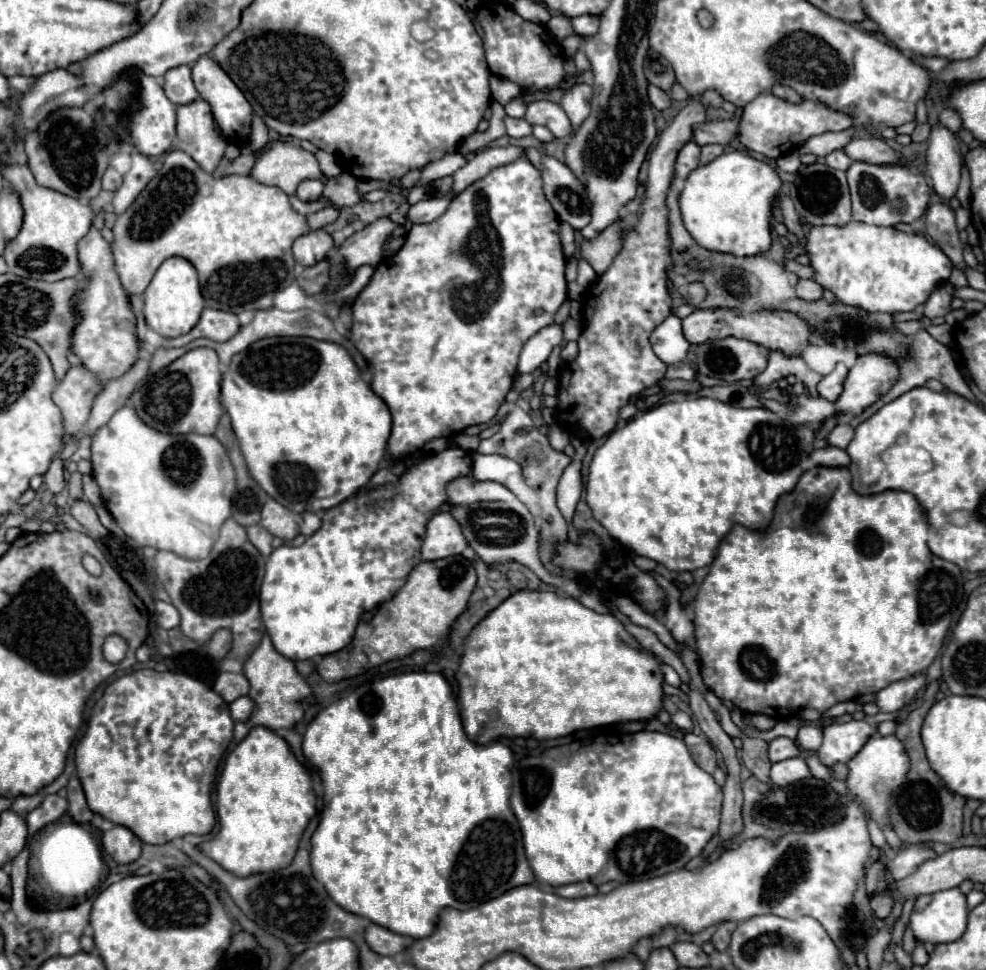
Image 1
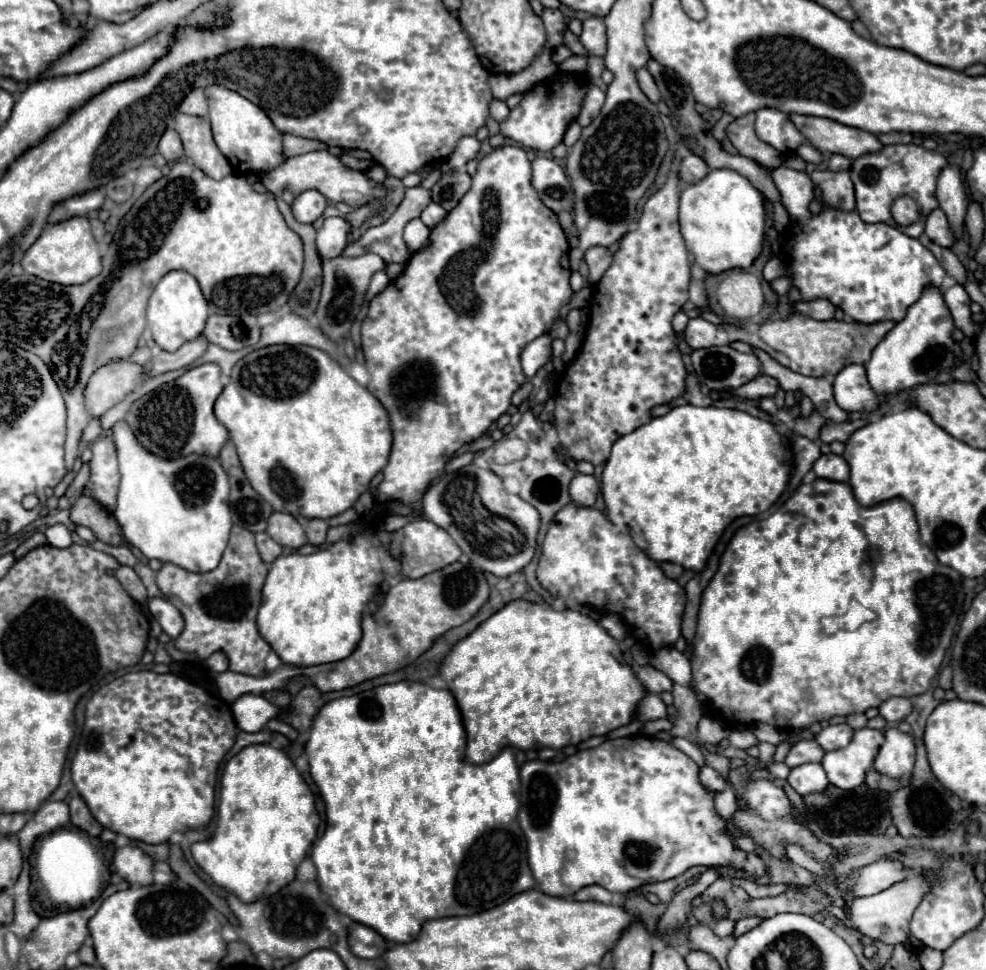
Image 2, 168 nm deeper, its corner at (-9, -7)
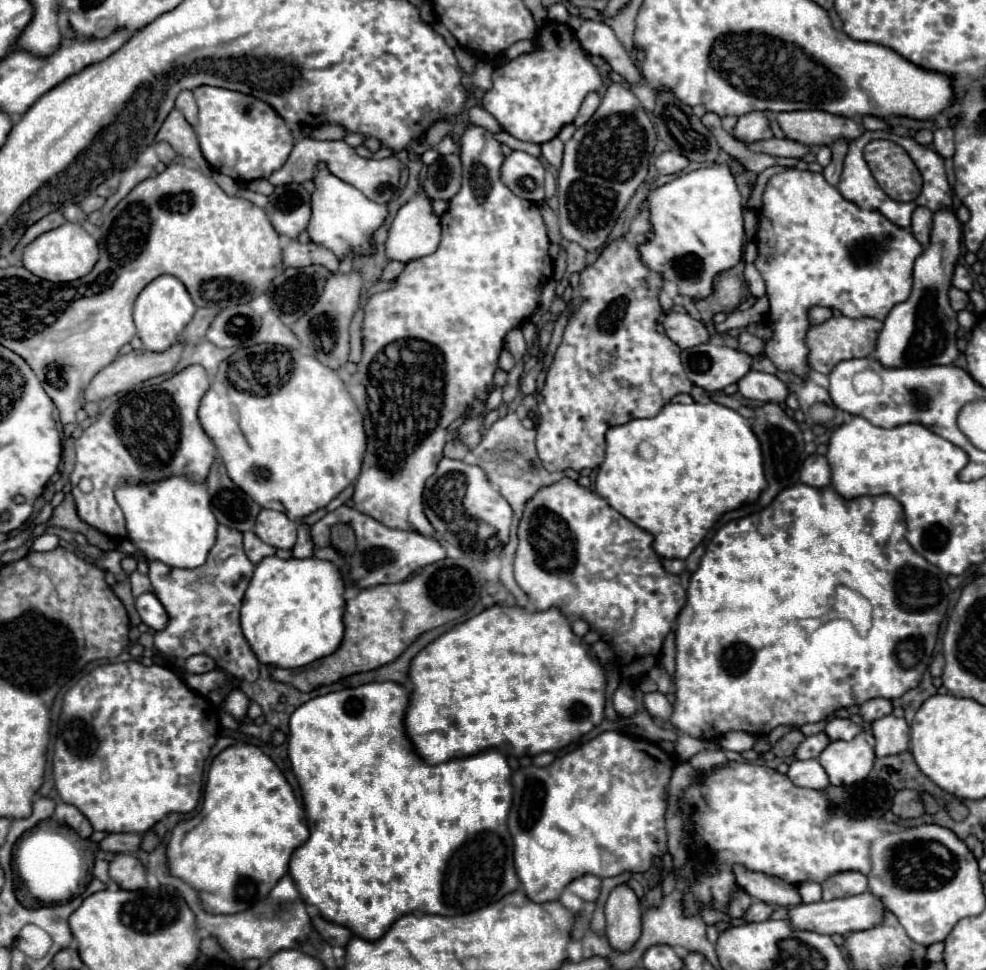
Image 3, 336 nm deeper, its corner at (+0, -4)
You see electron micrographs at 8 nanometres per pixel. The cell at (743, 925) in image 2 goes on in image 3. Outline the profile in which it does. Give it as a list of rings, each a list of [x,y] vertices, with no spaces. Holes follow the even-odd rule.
[[[756,901],[756,903],[752,903],[752,907],[746,911],[744,919],[746,919],[746,921],[766,921],[766,919],[770,919],[772,911],[774,911],[772,905],[762,903],[762,901]]]

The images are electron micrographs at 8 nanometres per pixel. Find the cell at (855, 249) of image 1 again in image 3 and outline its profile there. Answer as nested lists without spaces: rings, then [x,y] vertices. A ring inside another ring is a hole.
[[[784,169],[782,173],[776,173],[768,179],[758,215],[756,247],[758,257],[754,265],[766,281],[766,295],[770,303],[766,325],[772,329],[772,339],[766,341],[764,355],[768,355],[778,371],[788,371],[798,377],[810,377],[812,373],[806,347],[806,331],[810,327],[808,311],[814,305],[822,305],[836,309],[846,317],[874,317],[884,321],[890,309],[896,303],[906,301],[910,295],[912,267],[916,257],[922,253],[922,247],[918,241],[914,241],[910,231],[894,225],[880,211],[860,209],[856,203],[844,199],[840,191],[824,179],[822,173],[800,169]]]

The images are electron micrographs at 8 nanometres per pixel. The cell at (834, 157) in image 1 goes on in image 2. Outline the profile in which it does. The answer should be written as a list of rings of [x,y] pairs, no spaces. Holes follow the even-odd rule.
[[[833,154],[829,160],[829,170],[833,172],[841,172],[841,170],[849,170],[851,168],[851,160],[841,156],[841,154]]]

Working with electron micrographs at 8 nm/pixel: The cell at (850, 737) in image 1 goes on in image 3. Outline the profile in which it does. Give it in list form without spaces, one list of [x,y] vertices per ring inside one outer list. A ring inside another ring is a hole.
[[[860,733],[852,741],[832,741],[818,757],[832,785],[852,785],[866,779],[874,759],[872,733]]]

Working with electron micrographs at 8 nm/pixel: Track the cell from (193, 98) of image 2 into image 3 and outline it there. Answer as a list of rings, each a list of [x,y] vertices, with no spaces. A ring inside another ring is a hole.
[[[182,91],[176,99],[176,109],[186,117],[186,121],[190,125],[196,125],[198,123],[198,107],[196,107],[196,101],[194,101],[194,95],[192,91]]]

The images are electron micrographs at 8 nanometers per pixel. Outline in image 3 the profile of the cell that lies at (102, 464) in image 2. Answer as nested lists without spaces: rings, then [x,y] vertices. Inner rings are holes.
[[[190,365],[182,369],[180,373],[176,373],[174,377],[162,381],[160,385],[140,387],[136,391],[126,393],[124,397],[120,397],[120,401],[112,403],[106,411],[102,411],[88,429],[84,429],[84,433],[74,443],[76,465],[70,475],[70,481],[72,481],[72,495],[76,501],[78,517],[86,525],[98,529],[100,533],[111,538],[120,537],[121,540],[127,537],[124,515],[114,499],[114,489],[122,481],[152,483],[152,481],[160,481],[172,475],[184,475],[186,479],[198,481],[198,483],[206,481],[210,465],[214,463],[214,457],[216,457],[216,449],[214,449],[214,443],[206,437],[204,429],[200,427],[196,411],[208,387],[210,387],[210,381],[208,381],[204,367]]]

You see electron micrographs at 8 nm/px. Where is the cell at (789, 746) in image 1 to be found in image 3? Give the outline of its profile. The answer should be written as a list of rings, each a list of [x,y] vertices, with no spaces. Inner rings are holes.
[[[818,733],[812,737],[806,737],[800,747],[796,749],[796,759],[814,759],[818,757],[826,747],[830,745],[830,737],[826,733]]]

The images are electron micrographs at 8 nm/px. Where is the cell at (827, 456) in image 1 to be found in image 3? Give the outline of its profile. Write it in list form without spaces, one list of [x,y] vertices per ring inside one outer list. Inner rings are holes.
[[[810,455],[800,471],[800,481],[810,487],[830,485],[830,467],[824,455]]]

